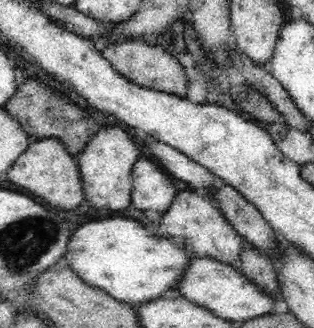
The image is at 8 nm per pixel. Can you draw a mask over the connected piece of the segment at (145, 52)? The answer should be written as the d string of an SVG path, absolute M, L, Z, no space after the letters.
M135 39L115 41L100 48L104 58L119 76L141 86L143 89L155 90L185 98L188 92L187 75L179 61L161 45L149 46Z

